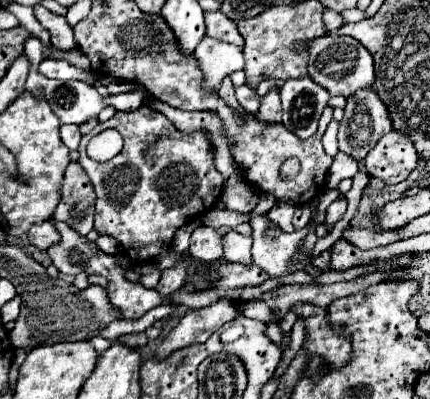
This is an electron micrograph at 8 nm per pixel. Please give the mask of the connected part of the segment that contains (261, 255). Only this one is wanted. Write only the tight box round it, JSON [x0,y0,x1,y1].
[250,217,313,279]

